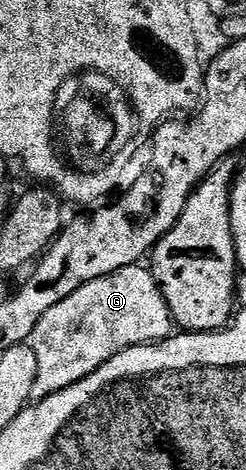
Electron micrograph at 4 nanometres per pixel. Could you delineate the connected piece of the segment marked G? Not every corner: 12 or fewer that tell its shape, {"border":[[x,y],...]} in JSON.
{"border":[[151,268],[86,283],[34,327],[32,401],[173,333]]}

